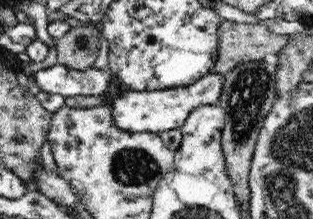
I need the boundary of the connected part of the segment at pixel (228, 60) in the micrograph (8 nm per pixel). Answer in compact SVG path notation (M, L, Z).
M222 20L219 26L219 55L211 72L225 74L240 64L260 63L266 54L279 54L292 34L272 33L262 22L254 24Z

